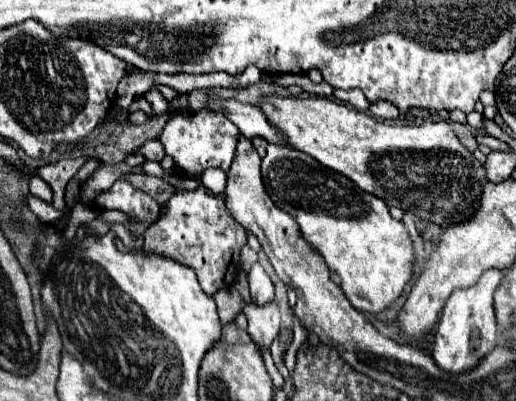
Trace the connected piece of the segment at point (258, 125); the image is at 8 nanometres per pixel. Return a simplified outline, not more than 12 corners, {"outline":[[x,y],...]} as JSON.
{"outline":[[216,100],[210,110],[224,112],[246,138],[290,146],[264,112],[238,100]]}

